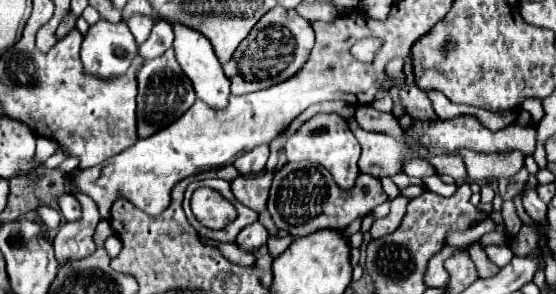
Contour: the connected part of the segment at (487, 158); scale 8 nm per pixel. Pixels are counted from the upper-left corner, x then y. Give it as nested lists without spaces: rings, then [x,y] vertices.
[[[460,149],[454,153],[464,159],[466,173],[470,181],[482,179],[510,178],[516,175],[524,165],[525,156],[520,151],[508,155],[494,153],[476,153],[472,149]]]

